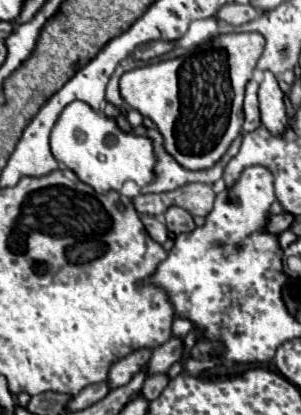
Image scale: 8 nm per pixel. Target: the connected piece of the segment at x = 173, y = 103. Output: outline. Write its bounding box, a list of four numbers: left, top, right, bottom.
[120,32,264,170]

